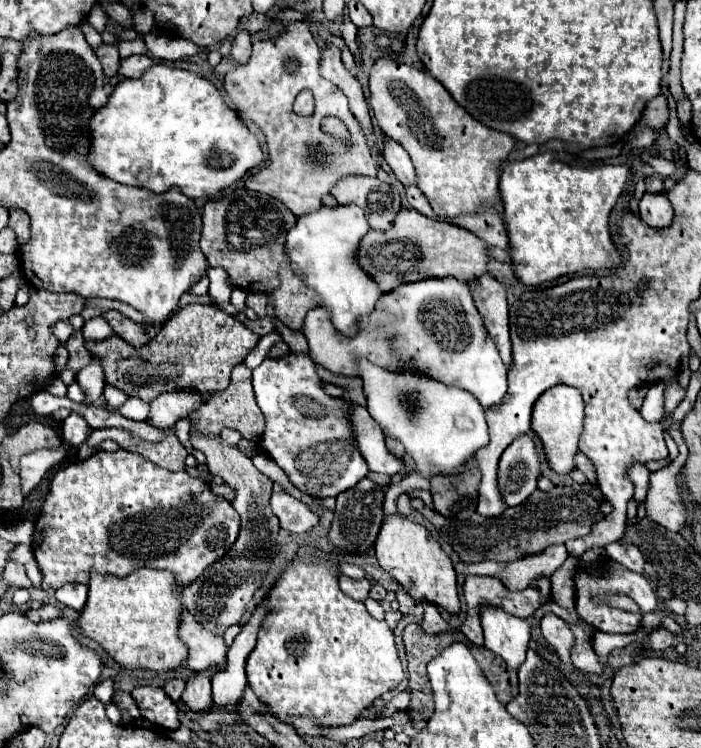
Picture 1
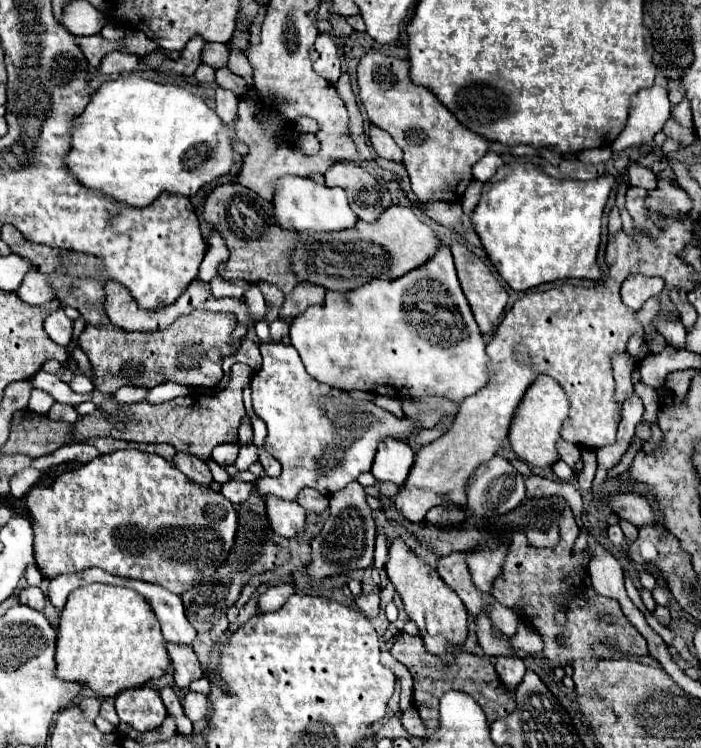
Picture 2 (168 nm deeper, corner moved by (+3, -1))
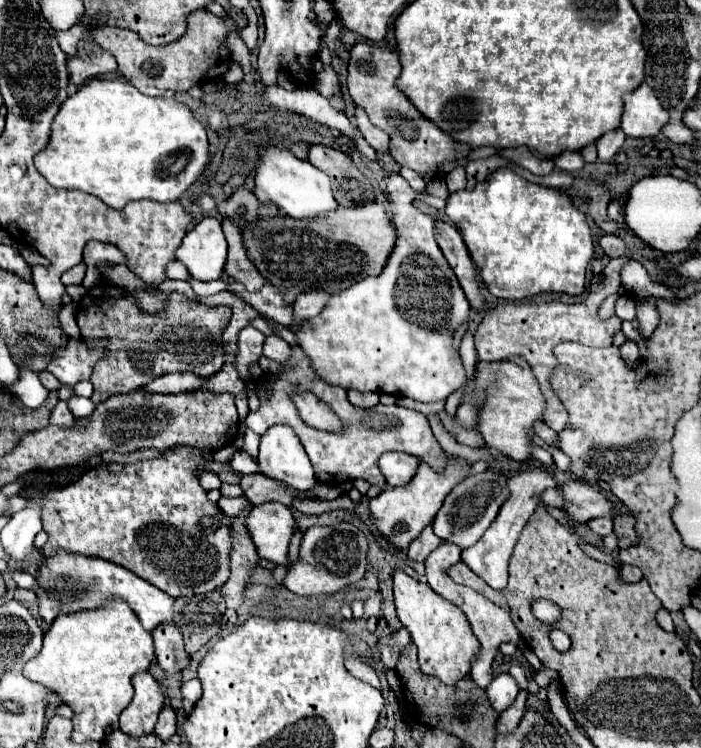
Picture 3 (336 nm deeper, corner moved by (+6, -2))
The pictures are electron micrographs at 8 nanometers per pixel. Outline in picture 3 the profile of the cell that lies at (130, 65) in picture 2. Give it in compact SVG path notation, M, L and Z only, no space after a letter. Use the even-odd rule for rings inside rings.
M80 41L76 55L70 55L66 63L68 63L70 83L74 85L82 85L90 77L116 71L116 59L108 51L104 51L98 43L88 43L88 41Z

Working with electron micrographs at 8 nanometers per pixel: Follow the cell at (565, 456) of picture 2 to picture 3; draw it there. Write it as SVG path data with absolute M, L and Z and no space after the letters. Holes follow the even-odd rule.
M536 421L536 423L534 423L534 433L536 433L546 445L550 445L550 447L556 445L556 433L554 433L544 421Z

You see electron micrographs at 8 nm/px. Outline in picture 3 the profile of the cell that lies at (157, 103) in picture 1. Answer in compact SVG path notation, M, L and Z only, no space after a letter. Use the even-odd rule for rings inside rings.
M92 79L90 83L86 83L80 91L70 95L60 105L60 111L56 113L56 117L52 121L50 141L48 141L46 149L40 151L34 157L34 165L46 177L46 181L50 185L54 185L58 189L78 189L78 191L90 193L90 195L98 197L100 201L104 201L112 209L124 209L126 203L140 201L140 199L150 199L150 201L166 203L166 201L176 201L198 179L198 175L206 169L206 165L208 165L208 137L206 137L206 129L196 121L196 117L192 115L192 111L186 105L182 105L182 103L178 103L174 99L166 99L166 97L148 97L148 95L136 91L136 87L132 87L128 81L120 81L120 79L114 79L114 81Z

